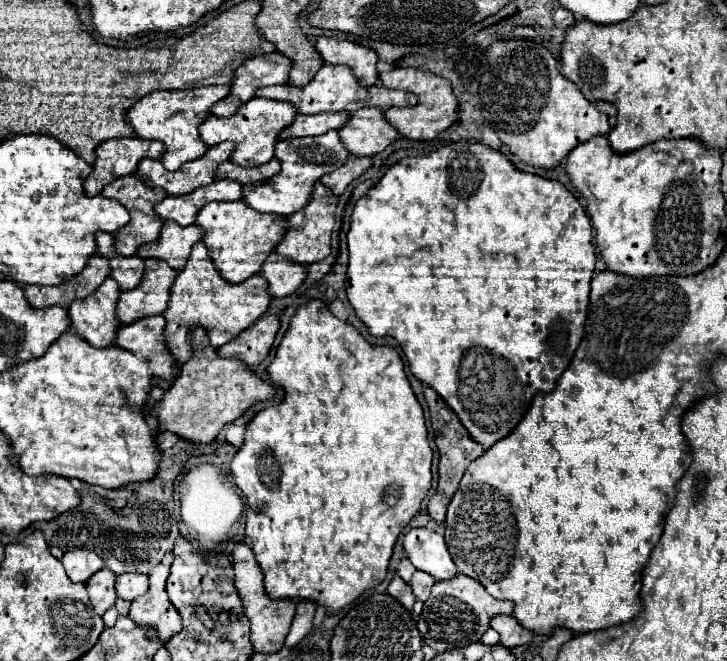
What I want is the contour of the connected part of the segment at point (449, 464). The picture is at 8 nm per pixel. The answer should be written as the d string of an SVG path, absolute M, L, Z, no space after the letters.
M426 387L426 389L424 389L424 395L426 395L426 403L428 403L428 407L430 407L430 419L432 419L432 427L434 427L434 433L436 433L434 441L436 441L436 447L438 447L438 451L440 451L440 465L438 465L438 475L440 475L440 479L438 479L438 489L436 489L436 493L434 493L434 495L430 497L430 501L428 501L428 515L430 515L434 521L442 523L444 517L446 517L446 507L448 507L454 491L458 489L458 483L460 483L460 479L462 479L468 463L472 463L478 455L482 455L482 453L484 453L484 447L482 447L480 443L472 441L470 433L462 427L462 423L460 423L460 419L456 417L456 413L444 403L444 399L442 399L438 393L434 393L434 389Z

